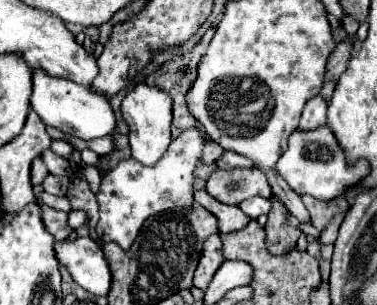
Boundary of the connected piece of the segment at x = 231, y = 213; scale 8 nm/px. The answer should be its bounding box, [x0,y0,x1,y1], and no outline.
[194,190,252,232]

